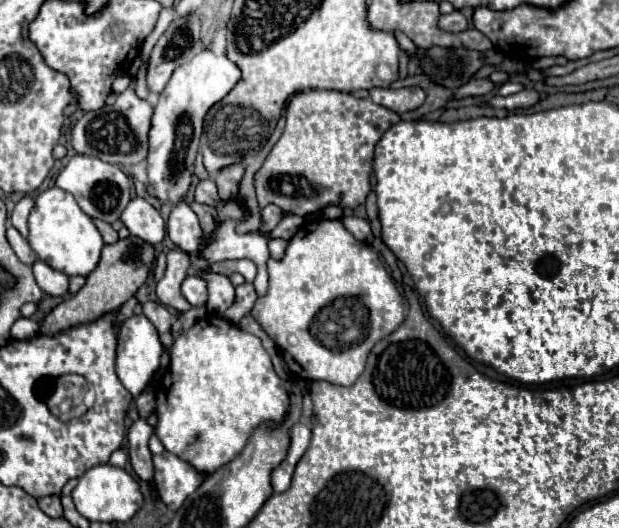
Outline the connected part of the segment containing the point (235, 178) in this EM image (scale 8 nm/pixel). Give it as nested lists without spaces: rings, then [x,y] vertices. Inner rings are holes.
[[[242,163],[233,164],[220,171],[215,183],[218,189],[218,194],[222,200],[237,198],[239,184],[244,172],[245,168]]]

